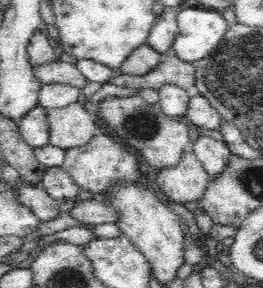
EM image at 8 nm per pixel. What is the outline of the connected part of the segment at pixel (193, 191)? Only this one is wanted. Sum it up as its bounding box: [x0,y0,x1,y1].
[157,150,210,203]

